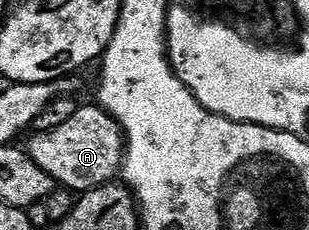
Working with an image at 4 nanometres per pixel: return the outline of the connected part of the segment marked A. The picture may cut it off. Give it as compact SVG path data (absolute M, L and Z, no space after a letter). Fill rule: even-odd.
M82 104L63 123L63 127L55 127L55 131L46 133L34 132L33 138L27 144L27 151L35 163L51 179L61 187L64 187L74 194L80 195L89 189L100 185L110 184L113 177L122 172L125 160L125 134L121 124L111 116L107 110L101 108L100 104Z

